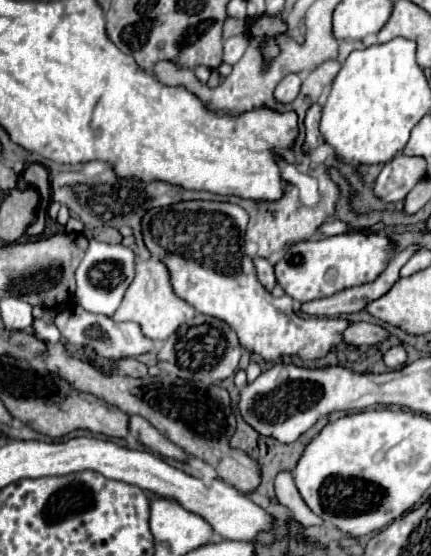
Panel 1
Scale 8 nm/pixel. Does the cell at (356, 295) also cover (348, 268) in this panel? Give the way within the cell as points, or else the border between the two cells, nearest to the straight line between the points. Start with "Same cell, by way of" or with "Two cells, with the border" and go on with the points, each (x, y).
Two cells, with the border (298, 305), (303, 302), (332, 296), (335, 292), (351, 288), (351, 286), (372, 282), (387, 267), (390, 257), (393, 255)

